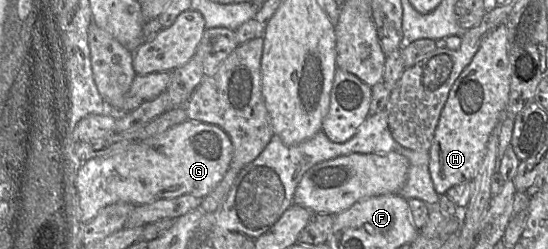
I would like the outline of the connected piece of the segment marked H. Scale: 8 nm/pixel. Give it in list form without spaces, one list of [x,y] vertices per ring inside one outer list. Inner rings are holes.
[[[499,25],[481,43],[471,63],[453,84],[441,112],[429,153],[429,172],[435,191],[439,194],[453,186],[471,183],[477,176],[486,155],[488,141],[508,104],[510,91],[510,63],[507,54],[508,40],[505,25]]]

